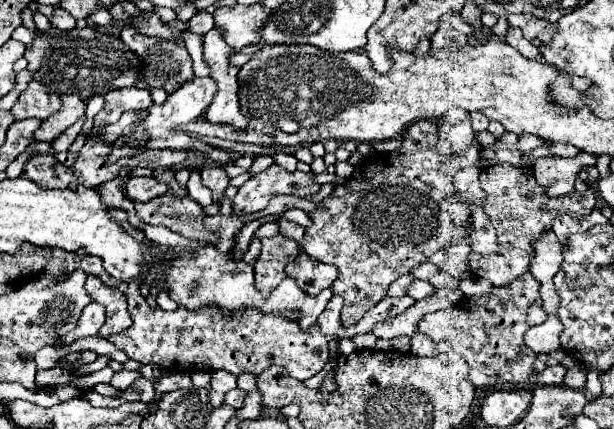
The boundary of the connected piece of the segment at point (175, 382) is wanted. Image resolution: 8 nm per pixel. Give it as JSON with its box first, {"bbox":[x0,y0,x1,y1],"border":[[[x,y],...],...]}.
{"bbox":[155,371,193,405],"border":[[[186,371],[176,372],[168,377],[163,377],[156,383],[156,401],[155,405],[158,405],[161,396],[165,392],[174,391],[176,389],[191,389],[193,388],[193,382],[190,373]]]}

